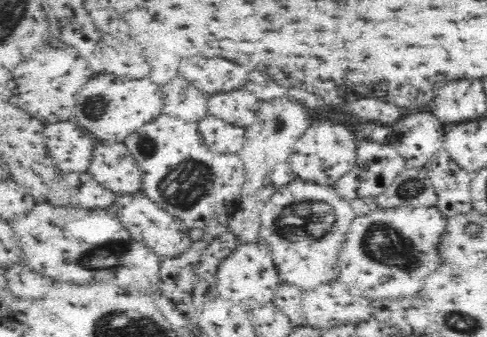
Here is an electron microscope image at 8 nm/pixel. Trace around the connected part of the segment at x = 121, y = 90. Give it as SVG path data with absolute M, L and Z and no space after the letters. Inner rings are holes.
M97 68L97 72L85 84L76 99L76 122L95 137L105 142L123 142L125 137L139 131L145 123L162 113L164 106L164 86L149 79L133 79L116 74L107 74Z

